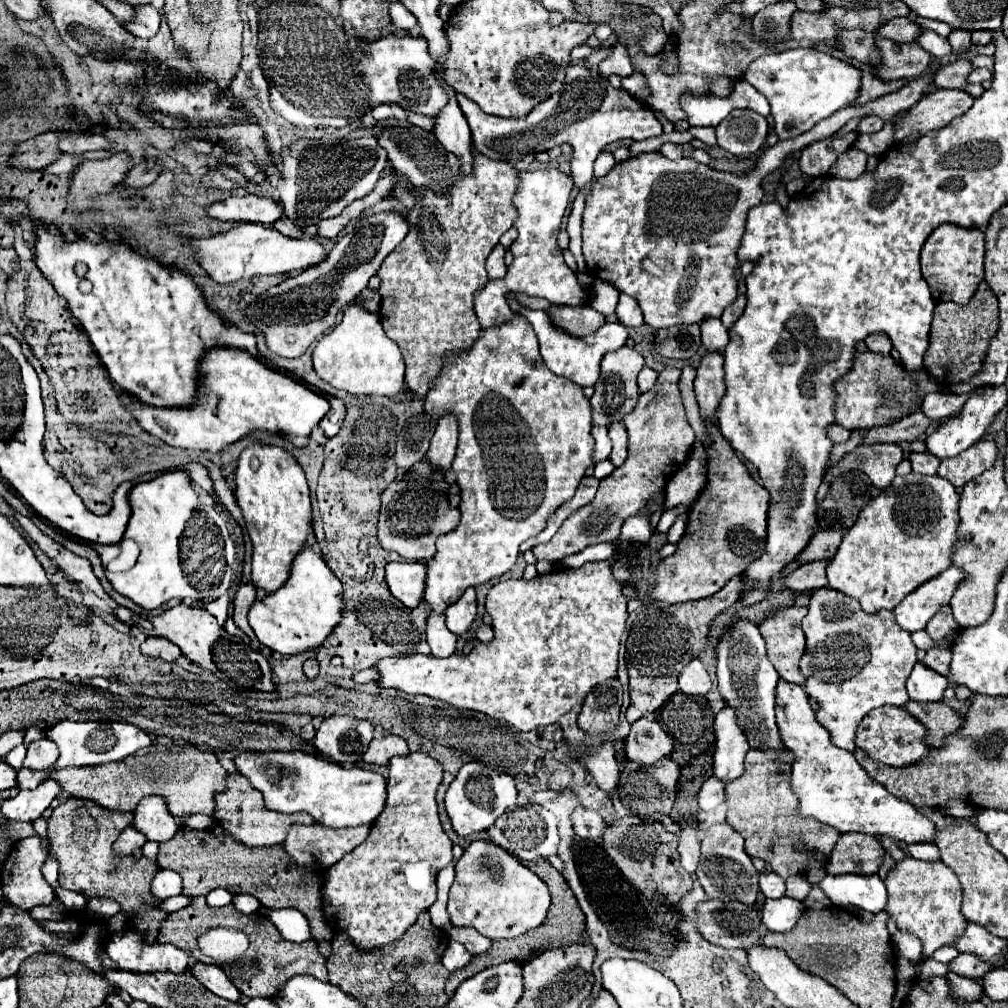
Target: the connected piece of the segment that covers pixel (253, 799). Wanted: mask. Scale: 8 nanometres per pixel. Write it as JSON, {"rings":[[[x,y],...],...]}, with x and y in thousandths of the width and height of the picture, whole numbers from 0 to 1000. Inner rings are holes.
{"rings":[[[226,767],[224,773],[224,783],[220,787],[212,789],[214,803],[212,803],[212,813],[216,818],[222,820],[224,826],[228,826],[234,834],[246,838],[246,840],[270,840],[282,834],[288,818],[300,816],[300,818],[310,818],[310,811],[306,807],[294,807],[294,809],[284,809],[270,805],[262,799],[262,791],[258,789],[256,783],[248,779],[248,775],[240,767]]]}

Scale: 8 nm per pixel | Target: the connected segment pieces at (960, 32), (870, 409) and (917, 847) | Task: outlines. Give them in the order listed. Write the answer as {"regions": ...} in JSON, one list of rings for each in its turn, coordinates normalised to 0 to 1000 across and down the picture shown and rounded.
{"regions":[[[[946,29],[946,31],[942,33],[940,41],[942,41],[942,45],[944,45],[944,49],[946,49],[948,55],[956,55],[956,53],[960,53],[962,47],[964,47],[962,33],[956,31],[956,29]]],[[[859,348],[849,350],[847,364],[841,372],[837,372],[829,380],[831,396],[829,396],[829,420],[839,426],[865,426],[869,422],[881,422],[893,418],[897,412],[905,408],[905,404],[913,404],[913,394],[931,388],[925,374],[919,368],[901,370],[887,360],[885,354],[873,354],[871,350]]],[[[905,836],[899,840],[901,846],[907,850],[907,852],[913,852],[913,854],[927,854],[927,852],[933,852],[931,850],[931,842],[927,836]]]]}

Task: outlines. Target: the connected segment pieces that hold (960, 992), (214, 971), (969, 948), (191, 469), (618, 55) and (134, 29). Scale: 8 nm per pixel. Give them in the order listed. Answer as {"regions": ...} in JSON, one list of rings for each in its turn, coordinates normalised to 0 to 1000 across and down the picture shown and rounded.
{"regions":[[[[940,965],[940,971],[948,983],[948,989],[950,993],[966,993],[966,991],[972,991],[972,979],[966,971],[960,971],[960,969],[950,969],[946,965]]],[[[194,955],[188,965],[212,987],[220,991],[238,991],[238,983],[230,977],[230,973],[224,969],[224,965],[216,957]]],[[[960,916],[946,939],[952,941],[952,945],[966,945],[972,951],[978,951],[988,957],[998,953],[998,934],[988,928],[982,928],[974,918],[968,916]]],[[[187,459],[187,461],[181,461],[177,463],[179,467],[185,467],[188,477],[198,485],[198,487],[204,487],[204,489],[210,489],[210,475],[206,473],[206,467],[204,463],[200,463],[198,459]]],[[[613,41],[609,45],[609,53],[593,64],[593,70],[595,70],[597,76],[605,76],[605,74],[623,76],[627,72],[627,64],[625,64],[625,59],[623,59],[623,51],[621,51],[621,47],[619,47],[617,41]]],[[[135,5],[133,7],[133,19],[131,21],[123,21],[121,27],[131,33],[133,37],[141,37],[141,39],[149,39],[157,33],[159,29],[159,21],[161,21],[161,13],[157,9],[153,9],[151,5]]]]}

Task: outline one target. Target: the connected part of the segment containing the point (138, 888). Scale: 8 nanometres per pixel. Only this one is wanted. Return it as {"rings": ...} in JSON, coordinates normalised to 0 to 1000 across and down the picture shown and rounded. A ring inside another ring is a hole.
{"rings":[[[65,793],[52,805],[46,830],[52,838],[52,848],[60,858],[60,880],[83,888],[85,894],[93,890],[109,890],[117,894],[119,904],[125,908],[125,922],[137,924],[143,930],[143,936],[151,938],[155,936],[161,914],[169,908],[159,902],[161,894],[149,886],[149,876],[159,864],[159,858],[145,850],[139,850],[137,854],[131,848],[115,848],[111,840],[123,820],[131,818],[131,814],[131,807],[105,805],[83,793]]]}

